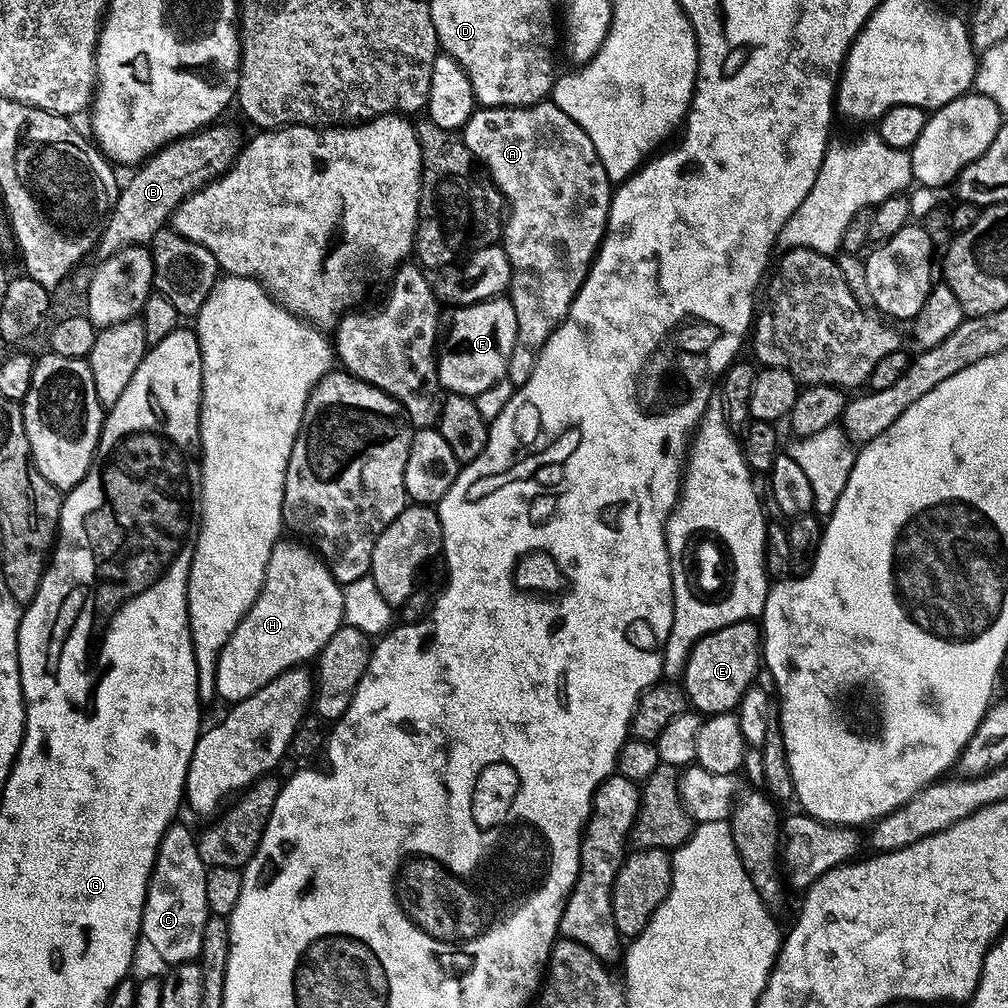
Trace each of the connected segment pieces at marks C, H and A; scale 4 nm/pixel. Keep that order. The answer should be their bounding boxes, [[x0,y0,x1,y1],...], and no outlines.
[[140,822,210,966],[216,542,344,702],[462,99,614,386]]

